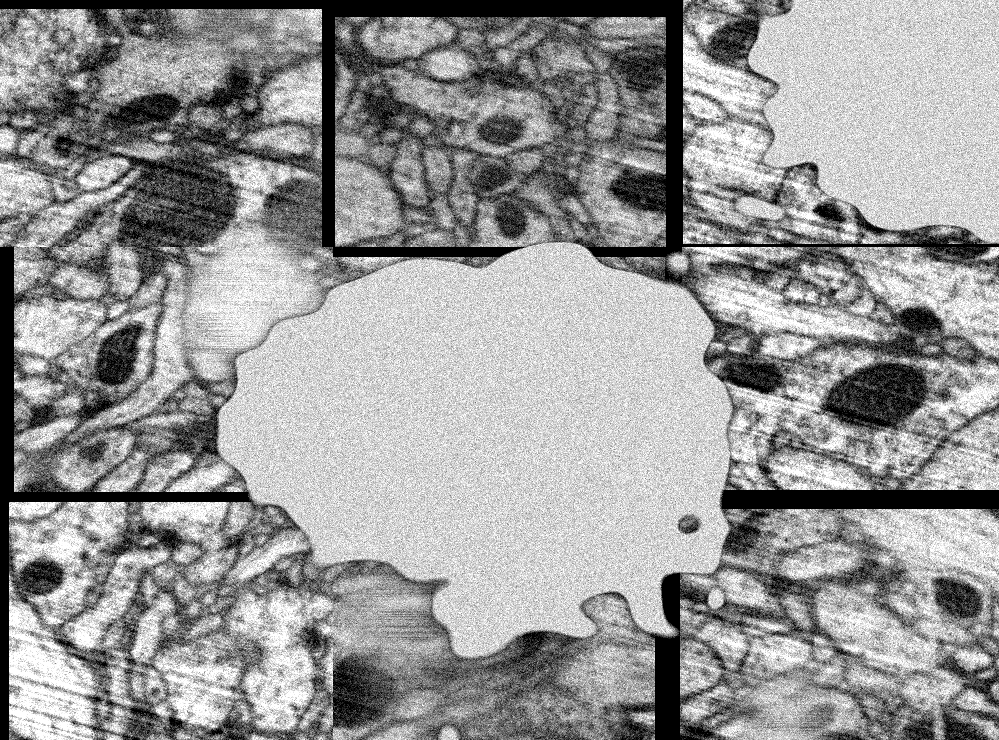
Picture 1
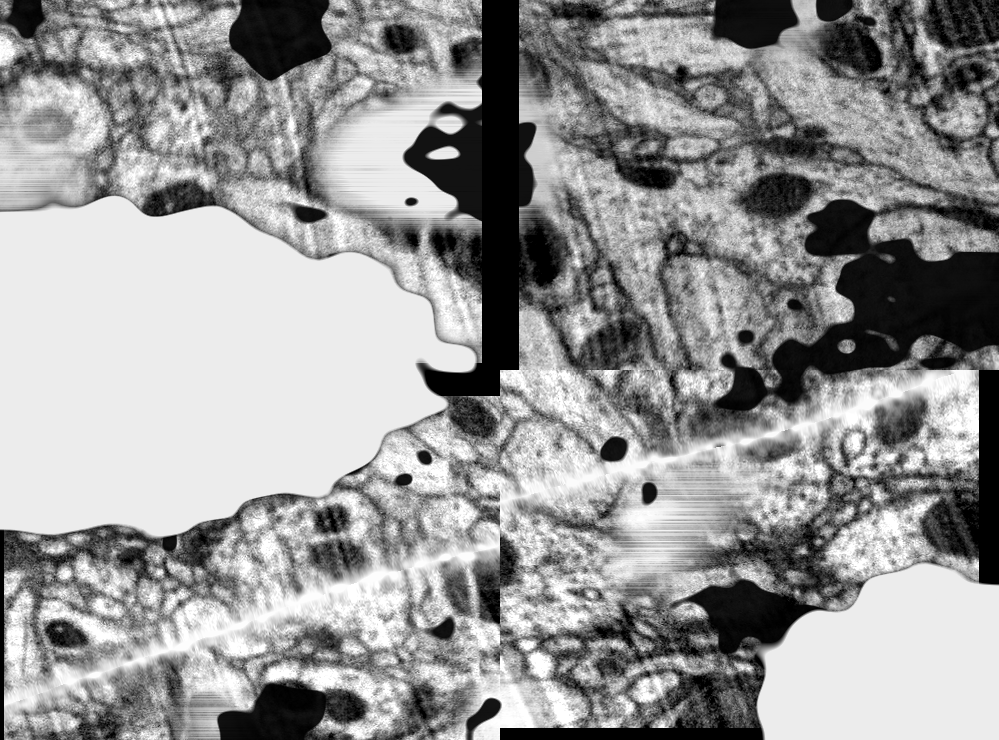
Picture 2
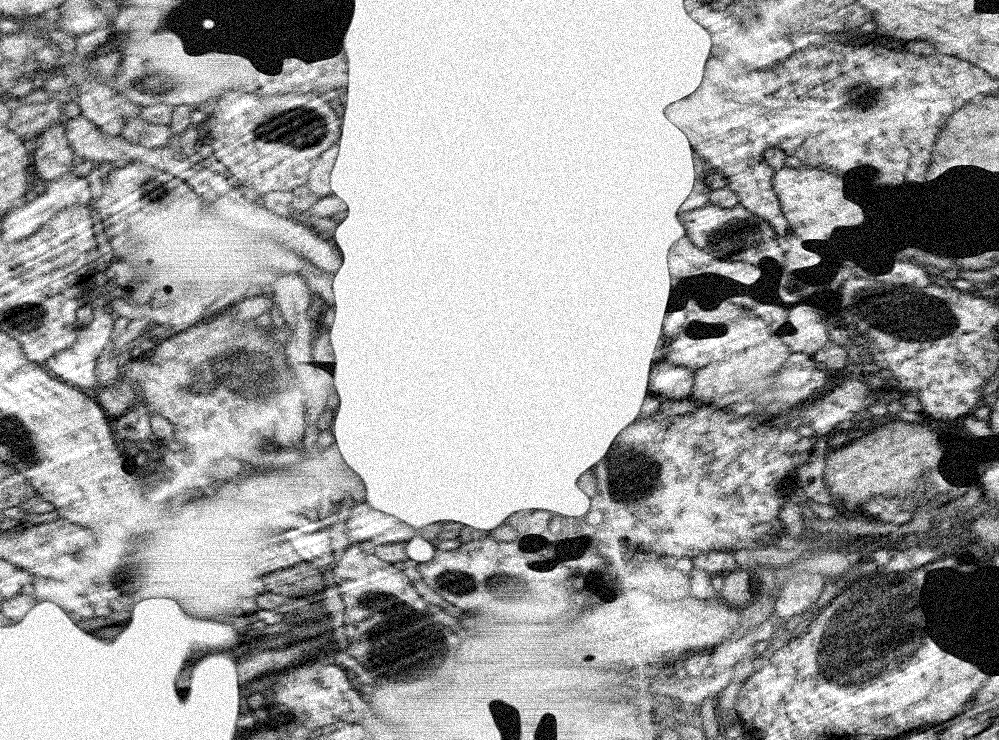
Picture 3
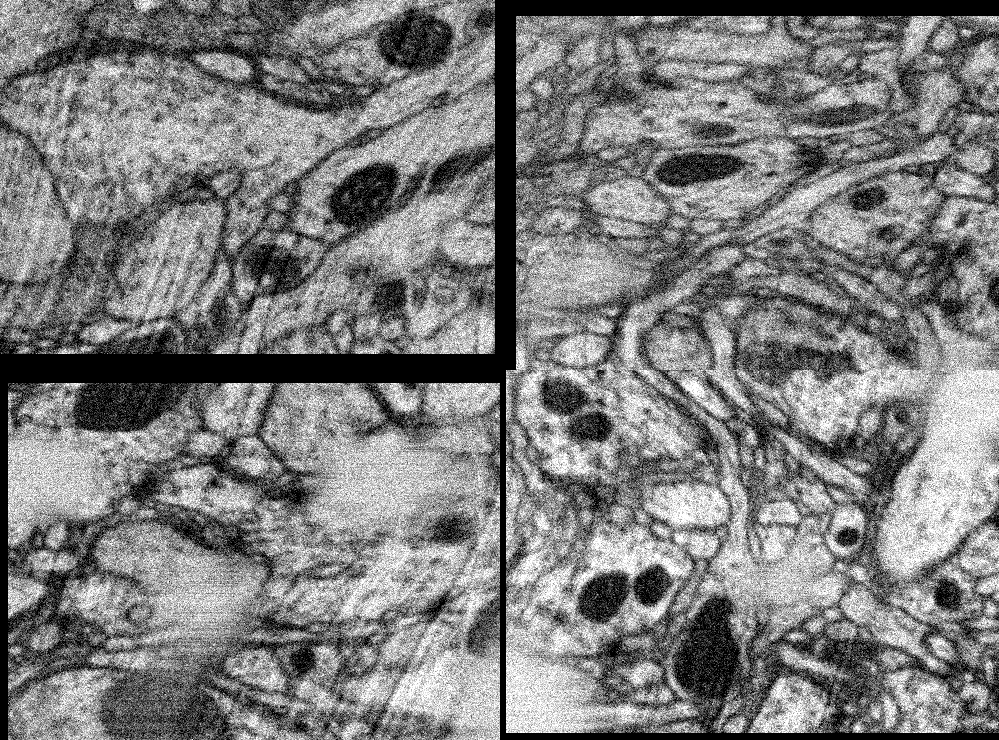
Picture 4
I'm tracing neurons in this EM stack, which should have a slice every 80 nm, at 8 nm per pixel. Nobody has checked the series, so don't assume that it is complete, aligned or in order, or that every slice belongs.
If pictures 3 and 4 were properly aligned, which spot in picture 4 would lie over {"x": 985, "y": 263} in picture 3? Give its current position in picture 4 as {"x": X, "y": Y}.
{"x": 31, "y": 326}

